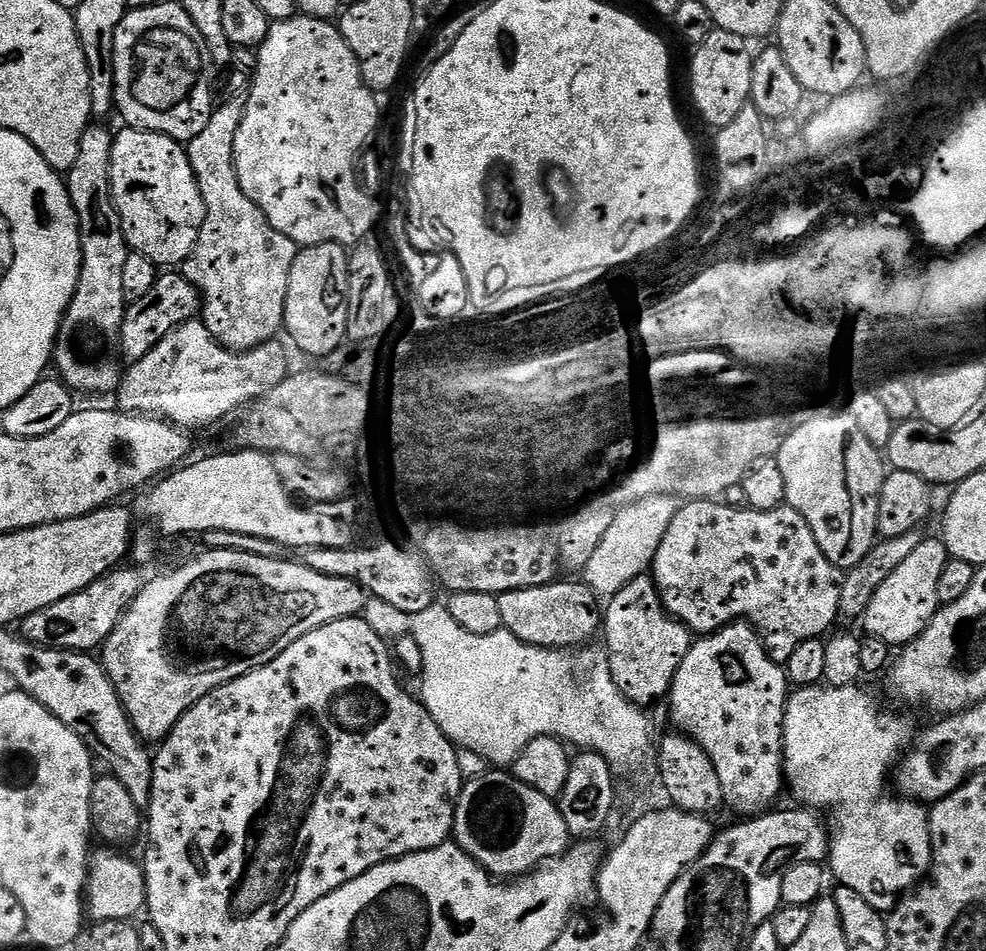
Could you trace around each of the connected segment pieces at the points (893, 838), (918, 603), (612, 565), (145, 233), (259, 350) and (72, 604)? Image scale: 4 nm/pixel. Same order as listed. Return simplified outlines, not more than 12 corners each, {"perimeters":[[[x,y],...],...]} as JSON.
{"perimeters":[[[864,686],[796,688],[793,801],[879,912],[932,867],[929,809],[884,796],[912,724]],[[926,538],[878,586],[864,632],[890,646],[917,640],[941,607],[950,557]],[[671,496],[622,509],[582,571],[611,598],[645,575],[674,518]],[[125,127],[112,201],[128,247],[183,265],[206,202],[185,145]],[[179,324],[120,381],[119,407],[185,430],[290,374],[280,342],[223,348]],[[117,567],[19,621],[38,648],[99,649],[144,589]]]}

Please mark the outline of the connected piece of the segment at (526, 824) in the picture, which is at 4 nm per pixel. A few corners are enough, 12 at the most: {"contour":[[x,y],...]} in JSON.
{"contour":[[508,770],[465,783],[455,843],[493,878],[563,856],[557,801]]}

